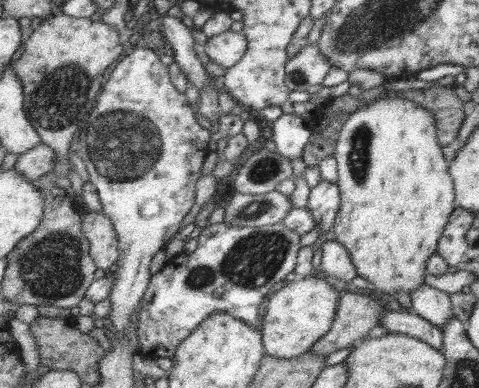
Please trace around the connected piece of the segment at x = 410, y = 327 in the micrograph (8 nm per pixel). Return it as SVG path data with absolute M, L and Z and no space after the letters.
M386 310L382 317L382 324L391 334L405 334L429 344L437 351L443 349L442 328L434 326L421 316L412 312L389 312Z

